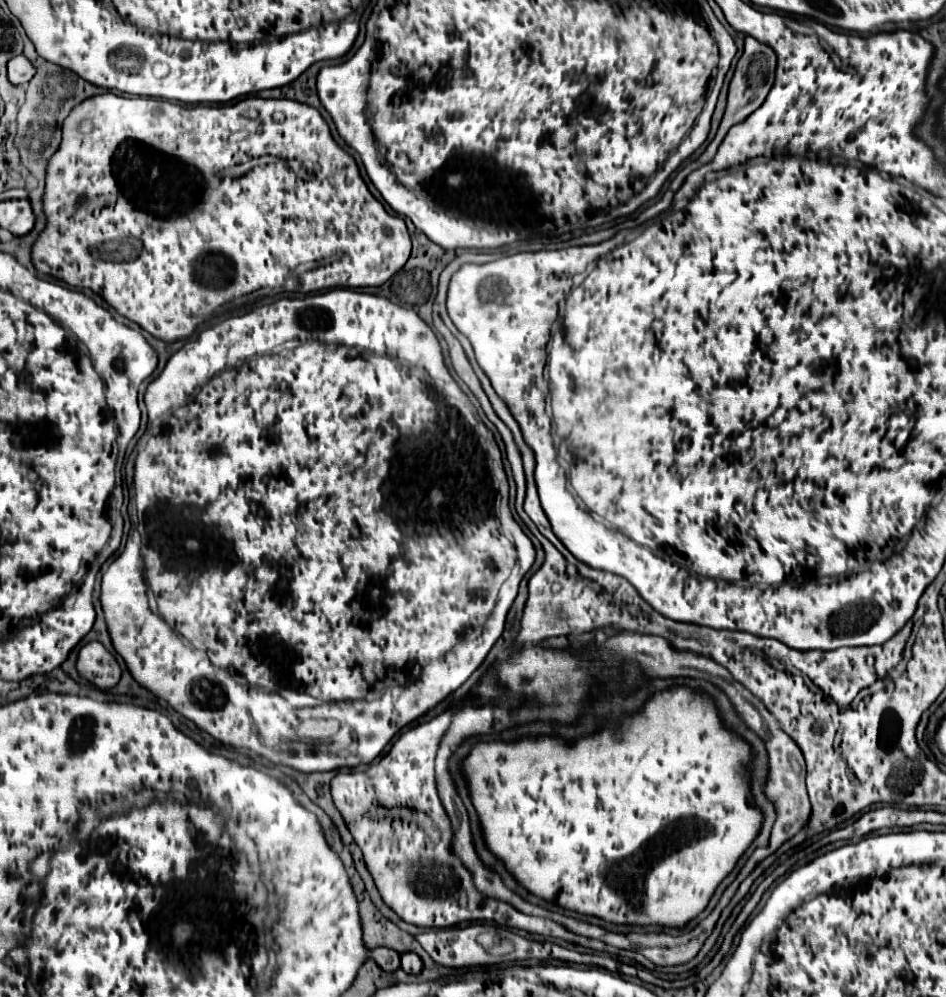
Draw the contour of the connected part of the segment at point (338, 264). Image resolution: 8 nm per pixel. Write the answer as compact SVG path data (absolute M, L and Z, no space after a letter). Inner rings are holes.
M113 93L95 95L81 101L63 121L63 137L59 149L53 153L47 165L45 175L45 193L43 193L43 213L47 217L45 229L39 233L37 241L31 247L33 267L39 273L53 275L67 285L91 289L101 295L121 317L137 323L141 329L151 333L153 337L173 343L189 337L197 325L201 325L217 307L229 303L231 299L243 297L257 289L269 287L275 293L281 291L297 291L297 293L313 293L321 289L333 287L379 287L393 273L397 273L409 259L411 239L401 217L389 215L383 205L369 193L365 181L359 175L359 167L355 159L345 153L331 137L327 121L321 113L305 103L291 99L261 99L247 97L233 105L209 107L195 105L183 107L177 103L169 103L163 99L151 97L119 97ZM247 111L257 111L255 117L247 117ZM235 131L249 131L249 137L241 143L229 143L229 135ZM287 159L297 159L311 173L307 181L297 179L287 167Z

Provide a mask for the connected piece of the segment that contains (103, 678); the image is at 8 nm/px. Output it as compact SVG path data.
M91 641L81 647L77 657L77 671L83 679L101 691L115 687L121 677L121 669L115 657L99 641Z

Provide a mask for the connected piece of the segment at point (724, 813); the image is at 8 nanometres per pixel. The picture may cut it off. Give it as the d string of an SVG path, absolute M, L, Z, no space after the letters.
M675 685L655 693L647 701L645 708L632 718L627 718L627 728L618 732L604 728L588 737L583 737L573 745L551 735L542 737L521 737L517 741L473 741L469 755L461 761L461 773L465 777L471 803L477 811L483 841L487 849L505 865L513 879L525 887L535 897L553 901L555 905L587 915L599 917L615 925L661 925L661 927L685 927L691 919L701 915L713 897L717 885L733 871L739 857L747 851L753 839L763 827L763 813L751 799L751 773L749 763L753 761L751 745L729 731L719 715L719 709L705 691L695 691L687 685Z

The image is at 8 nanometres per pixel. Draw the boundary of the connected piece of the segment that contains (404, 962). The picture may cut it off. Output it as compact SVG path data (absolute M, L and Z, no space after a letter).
M403 953L401 955L401 969L409 975L419 975L423 969L423 963L421 963L419 955L415 955L415 953Z

